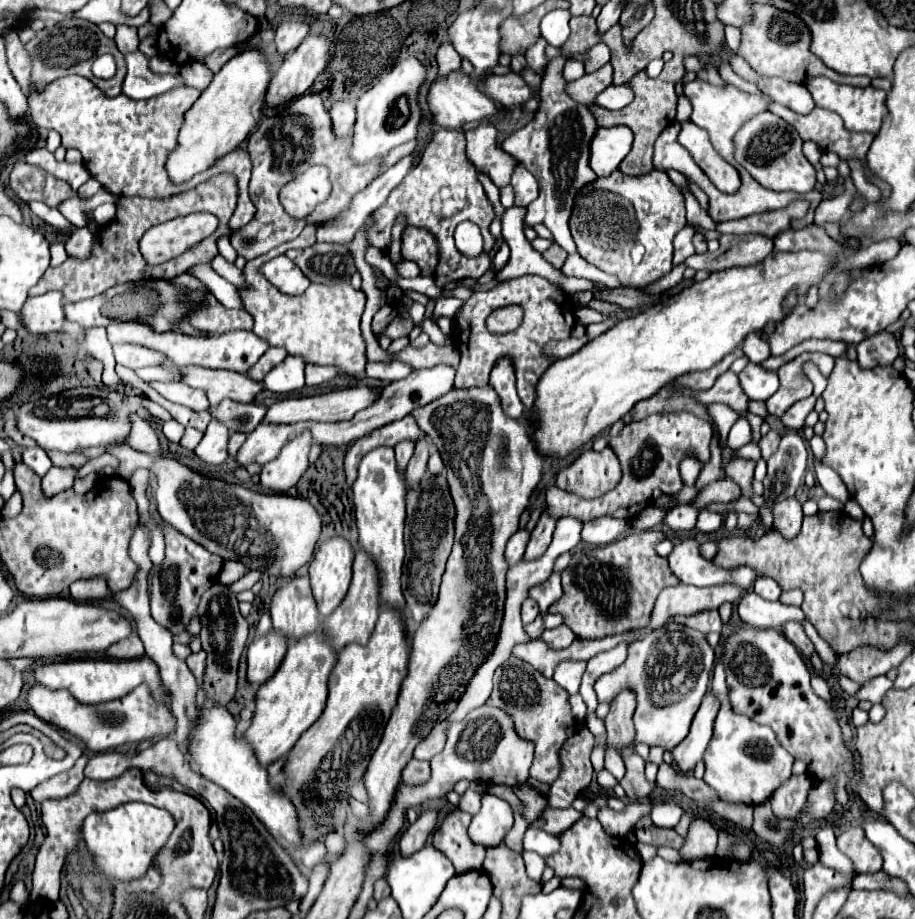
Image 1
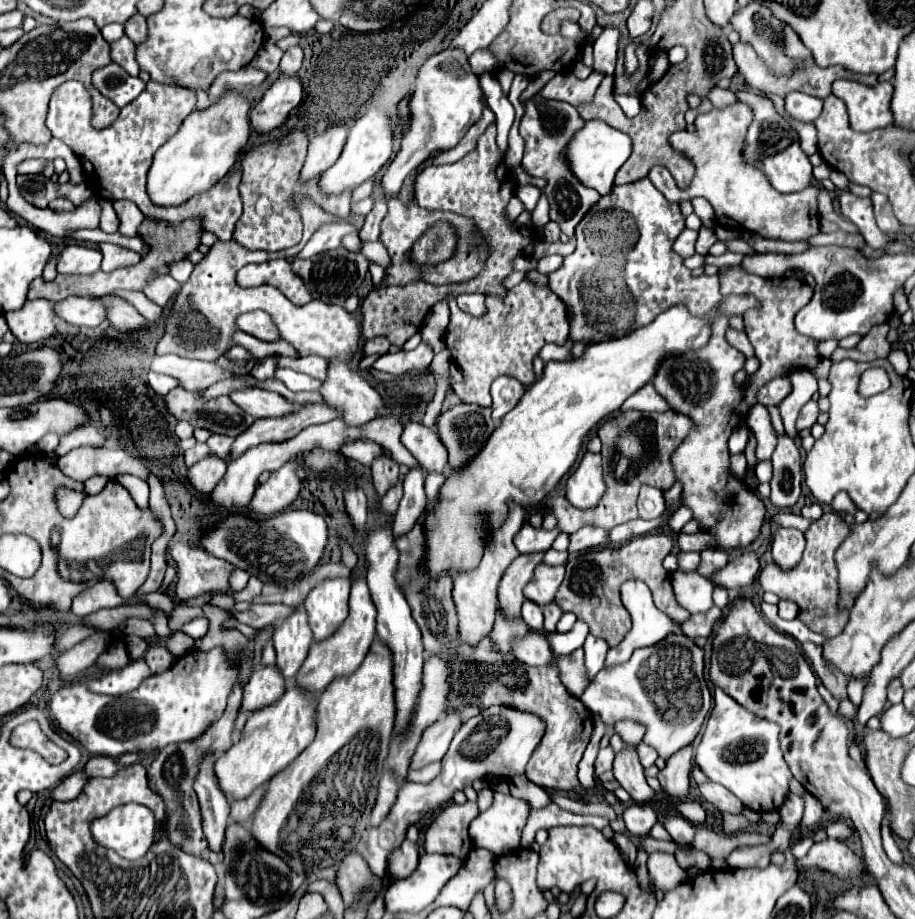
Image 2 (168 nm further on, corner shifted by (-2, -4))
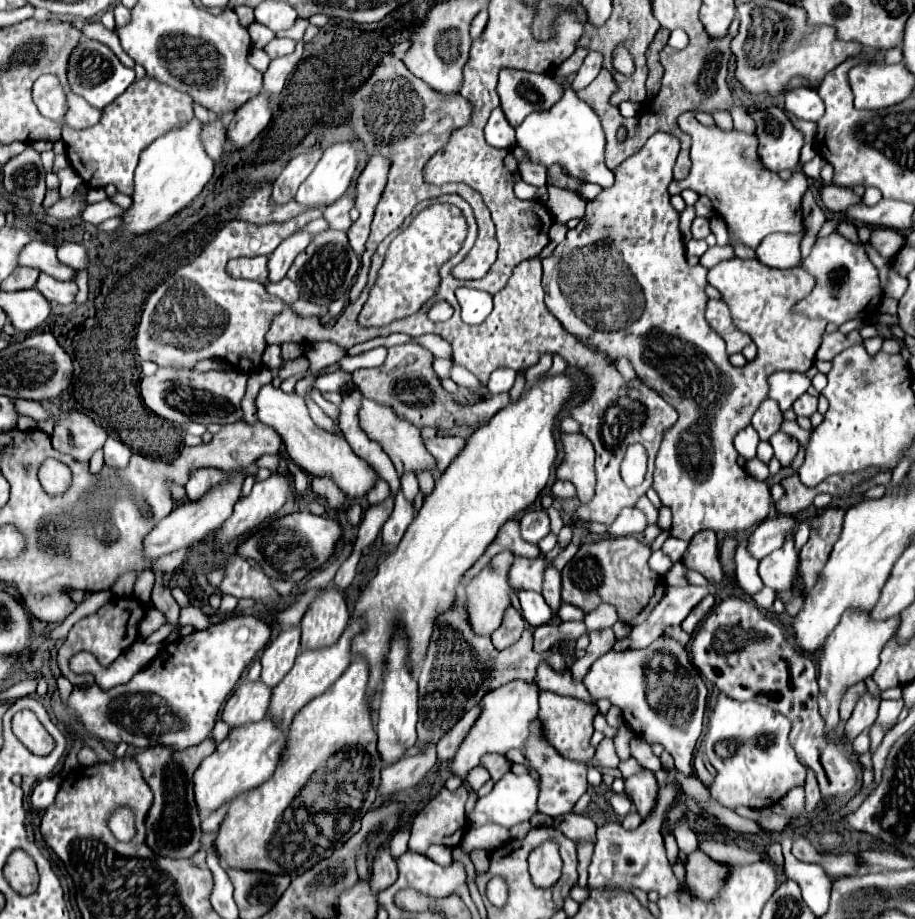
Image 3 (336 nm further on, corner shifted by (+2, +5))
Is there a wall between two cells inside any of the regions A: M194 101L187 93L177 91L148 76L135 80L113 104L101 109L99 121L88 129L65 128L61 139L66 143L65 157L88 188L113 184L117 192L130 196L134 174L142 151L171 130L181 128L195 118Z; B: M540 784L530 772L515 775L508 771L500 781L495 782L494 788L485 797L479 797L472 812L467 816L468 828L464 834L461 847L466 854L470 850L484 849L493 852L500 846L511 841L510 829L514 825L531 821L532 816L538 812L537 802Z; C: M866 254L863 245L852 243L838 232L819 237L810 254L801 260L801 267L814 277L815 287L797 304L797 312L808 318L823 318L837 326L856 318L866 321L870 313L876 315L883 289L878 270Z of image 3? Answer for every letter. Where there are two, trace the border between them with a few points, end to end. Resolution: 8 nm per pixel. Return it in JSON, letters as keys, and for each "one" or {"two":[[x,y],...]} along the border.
{"A":"one","B":{"two":[[468,826],[494,823],[509,829]]},"C":"one"}

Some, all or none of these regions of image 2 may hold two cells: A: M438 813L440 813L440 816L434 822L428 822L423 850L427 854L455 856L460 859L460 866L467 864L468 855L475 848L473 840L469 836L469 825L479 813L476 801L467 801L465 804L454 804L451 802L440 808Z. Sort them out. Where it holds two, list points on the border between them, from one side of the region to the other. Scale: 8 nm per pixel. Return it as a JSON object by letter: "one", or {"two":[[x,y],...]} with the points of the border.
{"A":"one"}

